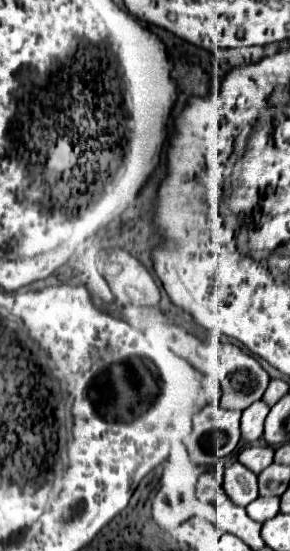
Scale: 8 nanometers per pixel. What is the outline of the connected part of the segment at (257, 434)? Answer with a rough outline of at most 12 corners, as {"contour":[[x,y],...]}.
{"contour":[[263,400],[243,410],[241,436],[255,442],[263,436],[269,406]]}

